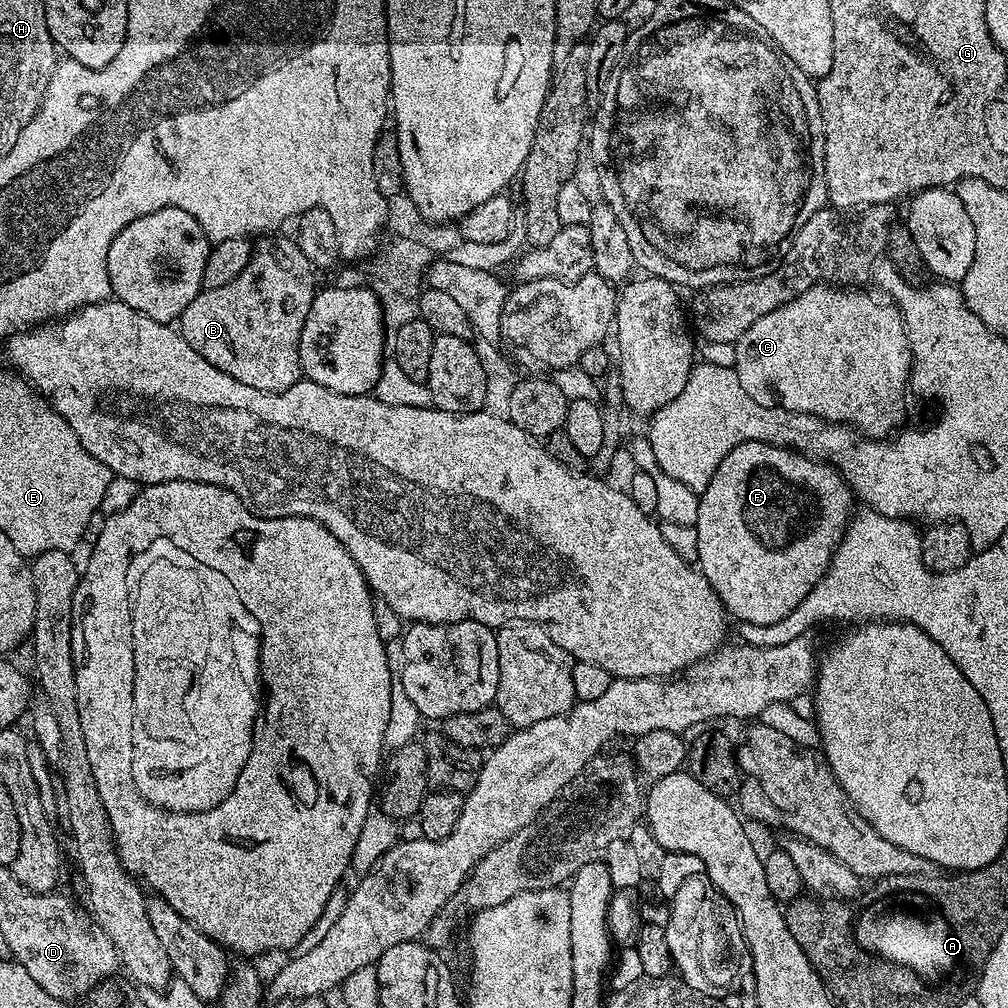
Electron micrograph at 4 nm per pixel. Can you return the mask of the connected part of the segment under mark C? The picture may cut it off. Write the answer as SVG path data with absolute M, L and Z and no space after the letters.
M831 283L815 284L810 290L798 294L790 302L786 302L778 310L758 318L746 334L734 345L736 361L734 367L738 374L738 382L742 382L742 390L758 402L758 406L767 408L781 408L791 412L801 412L822 418L830 424L846 424L857 433L868 438L888 438L905 423L904 399L910 393L910 377L912 375L912 344L908 341L908 325L904 323L904 315L893 304L887 292L873 290L868 286L833 286Z

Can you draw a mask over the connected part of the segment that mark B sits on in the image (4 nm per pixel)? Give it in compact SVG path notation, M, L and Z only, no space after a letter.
M280 234L257 239L246 270L242 270L234 282L226 282L226 286L201 290L178 321L180 335L198 350L198 354L202 354L202 358L206 358L206 362L210 362L210 366L218 366L222 374L230 374L230 378L238 378L238 382L246 382L246 386L254 386L254 390L263 392L285 392L301 380L302 326L306 326L306 314L310 314L310 306L318 291L318 272L310 258L306 258L295 239L287 240L276 235Z

